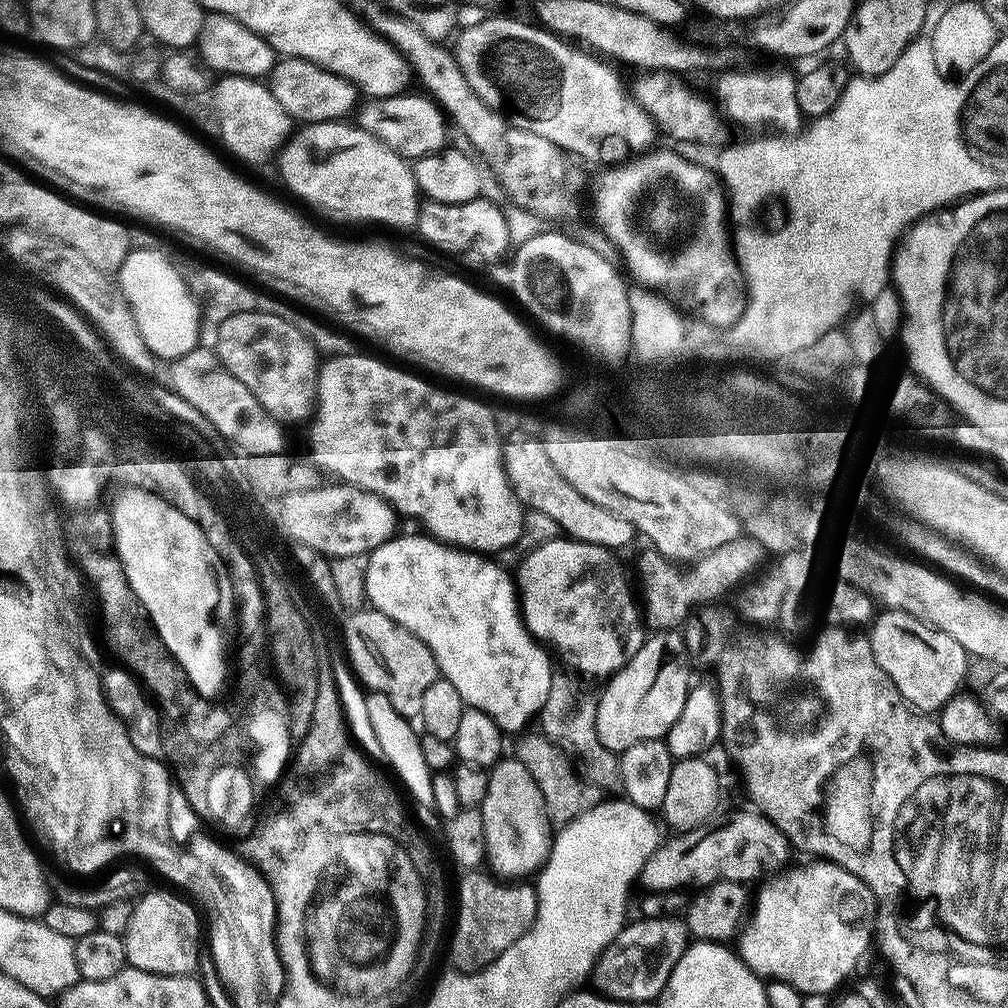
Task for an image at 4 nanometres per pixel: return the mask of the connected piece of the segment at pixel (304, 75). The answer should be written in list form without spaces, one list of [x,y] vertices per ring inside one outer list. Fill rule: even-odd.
[[[292,56],[289,60],[279,59],[270,73],[270,87],[274,98],[282,102],[282,110],[286,110],[286,114],[291,116],[293,121],[304,124],[340,122],[351,117],[348,115],[351,114],[352,107],[353,112],[357,107],[357,86],[328,68],[323,68],[312,58],[303,60],[300,56]]]

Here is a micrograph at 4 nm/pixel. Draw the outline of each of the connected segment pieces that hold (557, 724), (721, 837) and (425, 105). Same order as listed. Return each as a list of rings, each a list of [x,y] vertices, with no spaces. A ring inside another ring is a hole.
[[[553,675],[550,694],[538,717],[538,724],[542,726],[541,733],[549,741],[557,744],[567,757],[584,762],[580,770],[578,768],[582,780],[590,781],[601,790],[617,789],[620,778],[619,757],[617,753],[602,746],[596,728],[596,709],[590,700],[587,701],[587,694],[580,692],[579,686],[571,680],[573,677],[568,676]]]
[[[740,812],[733,820],[728,820],[725,824],[718,825],[717,828],[711,828],[704,830],[709,830],[709,832],[693,830],[677,837],[678,840],[661,843],[660,847],[654,850],[654,854],[650,854],[650,858],[644,864],[644,869],[640,871],[639,883],[641,885],[644,883],[648,892],[670,892],[688,890],[691,884],[696,884],[695,886],[717,884],[719,880],[749,882],[748,880],[758,879],[764,871],[772,872],[768,874],[779,873],[781,871],[779,868],[788,860],[788,852],[790,853],[788,837],[781,834],[763,814]]]
[[[427,95],[381,96],[367,101],[364,109],[361,107],[358,127],[366,130],[371,136],[378,137],[390,150],[399,156],[415,162],[421,156],[434,156],[445,147],[448,140],[448,128],[445,113],[439,104]],[[445,124],[445,125],[444,125]],[[448,127],[448,128],[447,128]]]

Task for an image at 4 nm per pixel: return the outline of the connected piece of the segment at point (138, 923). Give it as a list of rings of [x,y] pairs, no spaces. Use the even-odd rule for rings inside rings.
[[[148,892],[132,905],[128,929],[124,932],[127,963],[159,976],[186,976],[197,971],[200,953],[200,920],[188,904],[168,892]]]

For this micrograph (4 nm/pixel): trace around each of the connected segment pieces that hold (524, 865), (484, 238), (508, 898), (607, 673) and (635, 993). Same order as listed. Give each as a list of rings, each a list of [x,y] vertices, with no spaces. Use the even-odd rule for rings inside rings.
[[[501,758],[490,769],[486,798],[478,811],[482,814],[482,822],[486,830],[486,846],[488,847],[486,856],[490,864],[492,860],[493,869],[491,868],[491,871],[497,877],[528,878],[532,871],[535,873],[548,859],[554,836],[551,831],[548,833],[550,823],[547,814],[544,812],[542,791],[539,790],[538,783],[530,776],[522,762],[515,758]]]
[[[477,198],[461,204],[428,202],[421,209],[418,229],[436,248],[452,256],[469,256],[472,260],[496,260],[508,248],[508,220],[496,204]]]
[[[472,870],[460,880],[460,909],[454,912],[456,929],[452,932],[452,960],[462,972],[478,972],[510,950],[522,934],[531,930],[540,905],[531,883],[505,882],[485,872]]]
[[[571,538],[559,539],[548,540],[545,544],[538,545],[521,562],[520,569],[514,572],[524,627],[533,640],[547,646],[553,653],[556,651],[573,668],[573,673],[581,672],[584,676],[611,678],[634,654],[638,654],[646,639],[646,620],[642,615],[633,581],[632,584],[628,581],[628,572],[620,565],[620,560],[616,557],[619,555],[613,549]]]
[[[675,915],[649,916],[636,918],[633,924],[625,923],[592,969],[590,980],[596,983],[593,984],[595,991],[612,1000],[625,1000],[629,1006],[644,1004],[652,999],[655,1001],[663,996],[674,966],[678,966],[678,960],[690,943],[687,923],[676,919],[680,918]]]

